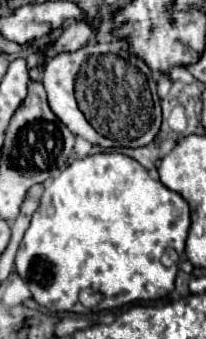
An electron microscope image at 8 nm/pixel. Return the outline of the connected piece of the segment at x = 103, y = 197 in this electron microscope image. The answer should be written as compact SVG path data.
M94 154L82 160L74 160L56 180L46 186L42 202L34 212L18 248L16 270L28 284L32 298L52 312L56 310L80 314L78 292L82 288L100 292L102 306L106 310L140 300L156 300L168 296L174 290L174 278L178 272L178 268L166 268L160 258L168 248L184 254L188 228L190 208L178 192L172 192L158 180L152 180L136 160L124 154Z

